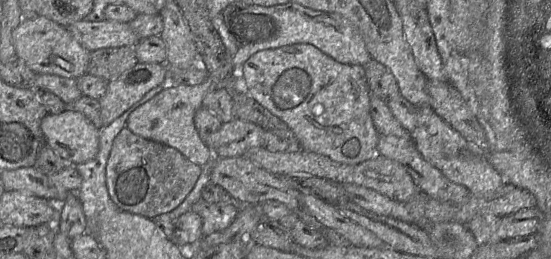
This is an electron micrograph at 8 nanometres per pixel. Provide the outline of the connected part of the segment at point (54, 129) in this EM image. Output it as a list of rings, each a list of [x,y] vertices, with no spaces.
[[[65,109],[58,114],[48,113],[41,121],[41,130],[46,145],[65,161],[65,165],[87,162],[98,152],[100,127],[78,111]]]

